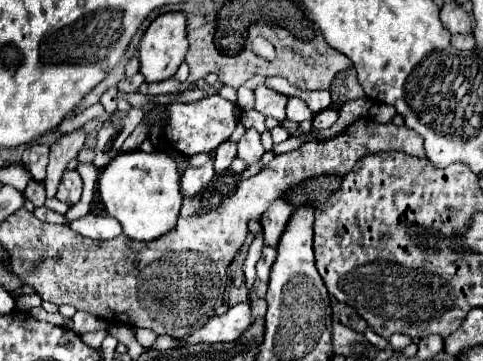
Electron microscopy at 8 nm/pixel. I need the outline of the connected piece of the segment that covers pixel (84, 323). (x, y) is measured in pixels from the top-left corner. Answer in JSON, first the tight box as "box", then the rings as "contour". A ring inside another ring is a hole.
{"box":[73,312,107,336],"contour":[[[75,312],[73,316],[73,330],[81,336],[85,332],[93,332],[93,330],[105,330],[107,322],[103,318],[95,318],[87,312]]]}

